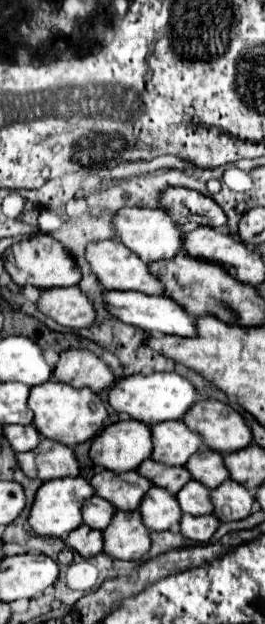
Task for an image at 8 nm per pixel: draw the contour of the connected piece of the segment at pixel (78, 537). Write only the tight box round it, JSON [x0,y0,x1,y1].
[64,525,102,559]

